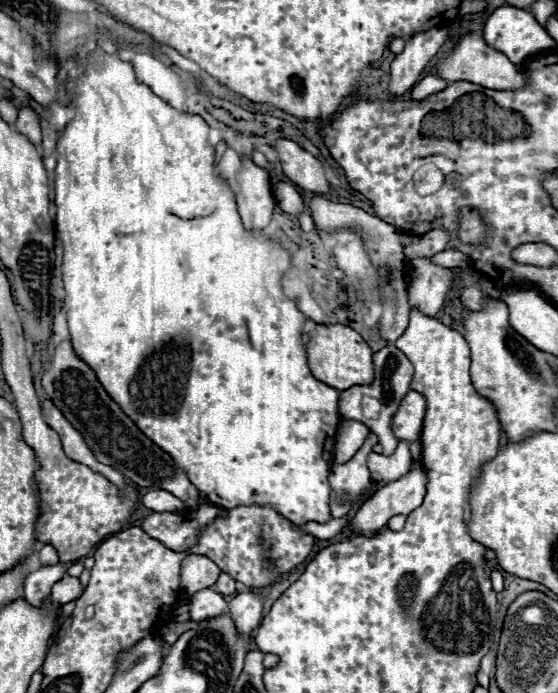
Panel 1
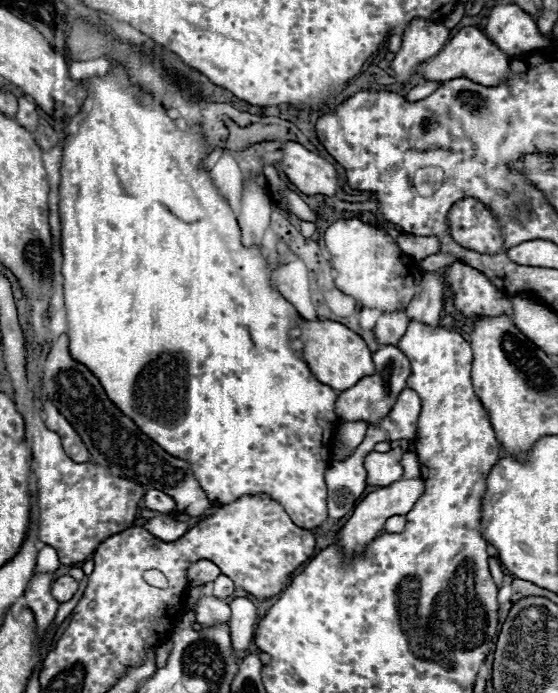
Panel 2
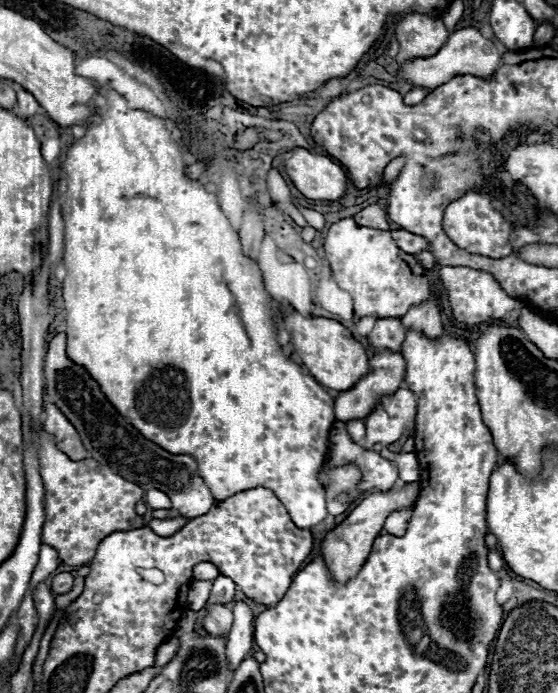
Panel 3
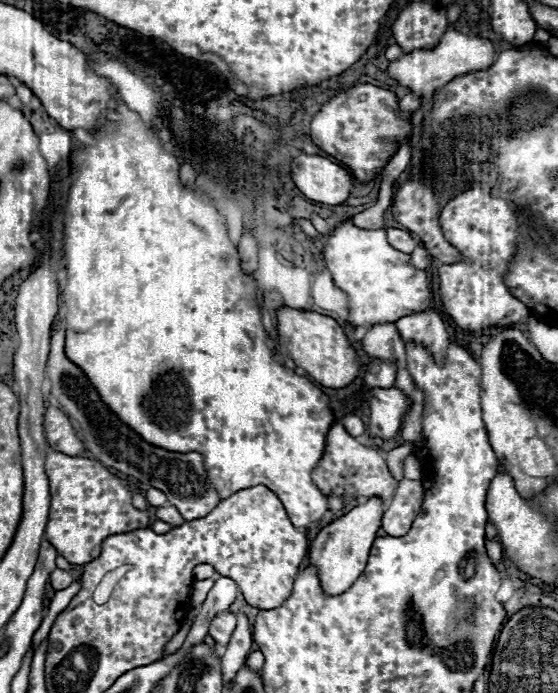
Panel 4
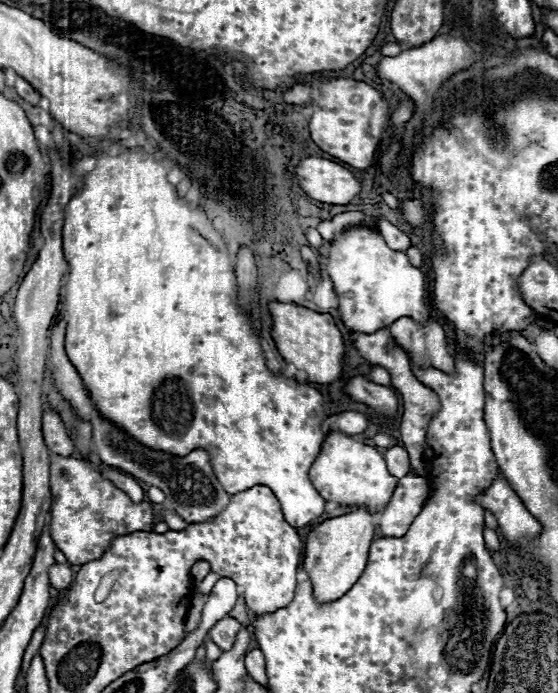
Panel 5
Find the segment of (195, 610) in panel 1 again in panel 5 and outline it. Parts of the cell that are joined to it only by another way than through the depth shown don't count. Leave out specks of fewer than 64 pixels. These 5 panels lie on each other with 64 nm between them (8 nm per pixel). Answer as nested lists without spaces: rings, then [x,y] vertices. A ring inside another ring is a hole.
[[[226,616],[226,618],[218,620],[218,622],[212,626],[210,638],[212,638],[222,650],[228,650],[228,648],[232,648],[238,630],[240,630],[240,622],[234,620],[234,618],[230,618],[230,616]]]

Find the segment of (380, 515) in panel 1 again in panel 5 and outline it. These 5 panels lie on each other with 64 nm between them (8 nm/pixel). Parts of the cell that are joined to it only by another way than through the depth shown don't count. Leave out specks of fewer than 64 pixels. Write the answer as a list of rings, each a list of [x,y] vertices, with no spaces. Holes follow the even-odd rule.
[[[358,508],[350,514],[330,518],[318,524],[306,538],[306,552],[304,552],[304,572],[310,576],[314,586],[314,596],[320,602],[336,600],[356,584],[362,576],[364,566],[368,562],[368,548],[374,538],[376,528],[376,512],[370,508]]]

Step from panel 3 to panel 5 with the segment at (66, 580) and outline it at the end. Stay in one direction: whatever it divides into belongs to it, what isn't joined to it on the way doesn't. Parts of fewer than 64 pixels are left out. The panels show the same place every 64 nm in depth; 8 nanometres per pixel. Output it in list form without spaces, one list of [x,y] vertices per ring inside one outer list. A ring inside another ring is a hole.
[[[54,564],[50,568],[50,584],[58,590],[68,588],[72,582],[72,570],[68,568],[68,564]]]

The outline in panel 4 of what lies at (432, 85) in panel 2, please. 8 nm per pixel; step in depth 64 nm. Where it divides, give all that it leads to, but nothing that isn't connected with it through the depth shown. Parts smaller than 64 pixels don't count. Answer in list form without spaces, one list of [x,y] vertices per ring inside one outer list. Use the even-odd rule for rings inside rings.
[[[406,94],[402,100],[400,100],[400,110],[404,114],[410,114],[410,112],[416,112],[420,108],[420,98],[416,94]]]

